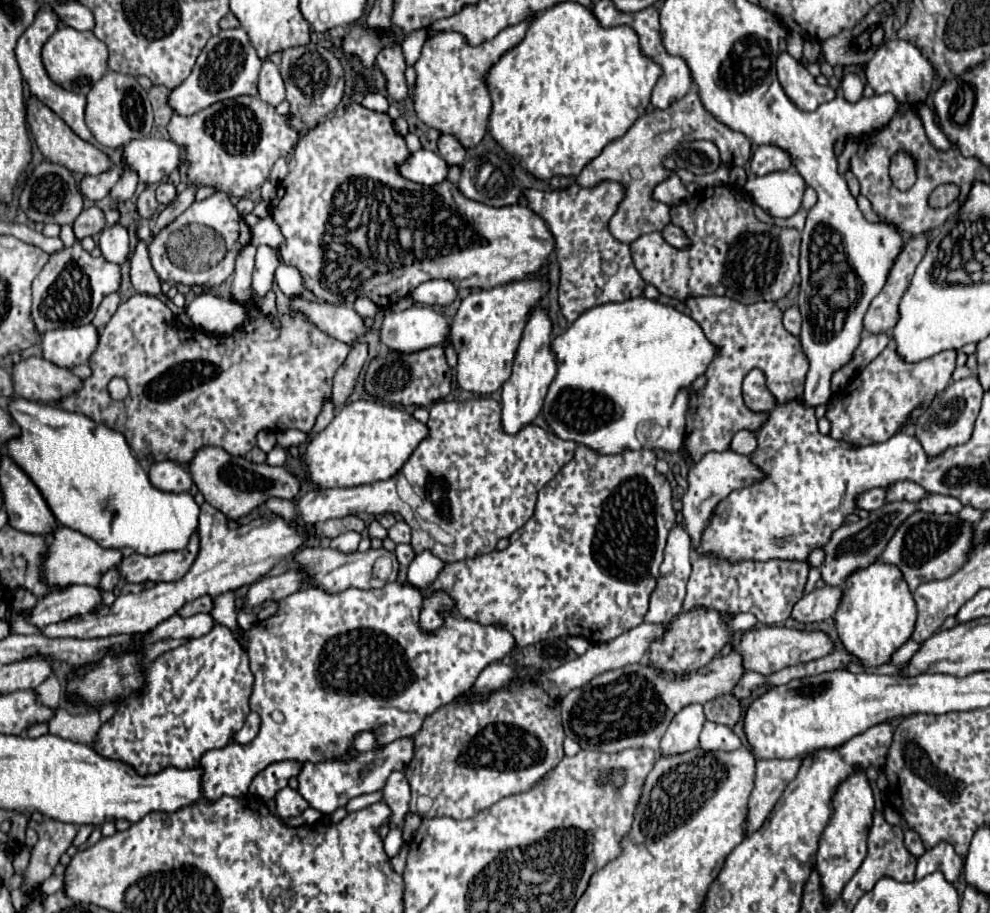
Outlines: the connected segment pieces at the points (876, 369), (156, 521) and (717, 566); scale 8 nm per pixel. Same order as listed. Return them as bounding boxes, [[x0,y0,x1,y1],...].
[[826,344,956,444],[8,398,200,556],[682,558,808,624]]

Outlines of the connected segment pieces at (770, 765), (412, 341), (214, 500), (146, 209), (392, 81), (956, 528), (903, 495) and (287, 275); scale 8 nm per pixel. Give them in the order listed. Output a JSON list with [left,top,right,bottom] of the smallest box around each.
[[744,758,802,834],[380,306,452,354],[190,446,302,520],[136,186,158,218],[376,42,406,102],[882,514,972,592],[886,482,928,502],[276,264,304,296]]

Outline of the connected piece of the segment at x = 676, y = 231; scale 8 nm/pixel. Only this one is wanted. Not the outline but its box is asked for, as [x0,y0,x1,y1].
[662,224,690,250]

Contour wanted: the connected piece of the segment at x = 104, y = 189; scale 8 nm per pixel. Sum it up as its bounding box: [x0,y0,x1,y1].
[80,166,122,202]

